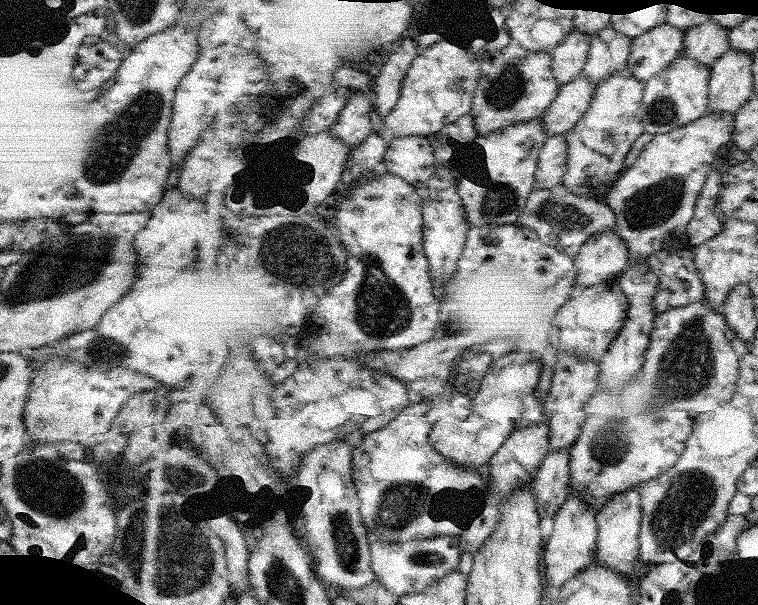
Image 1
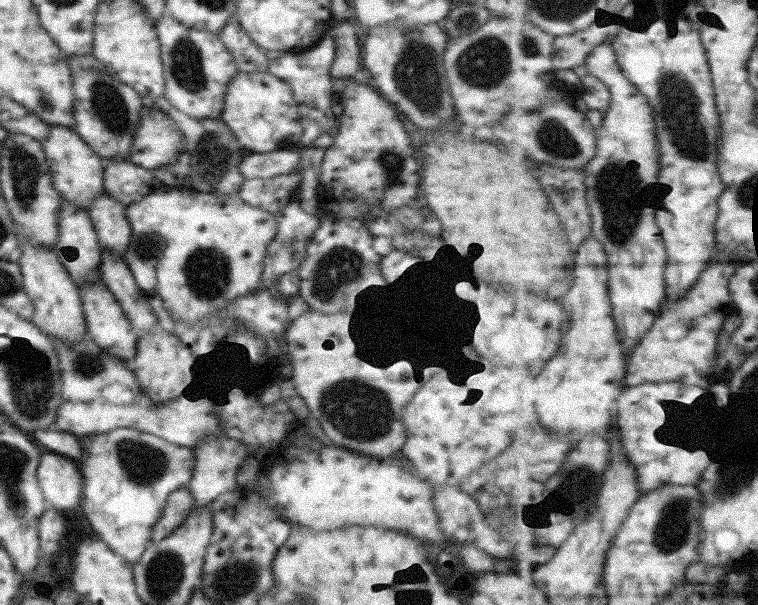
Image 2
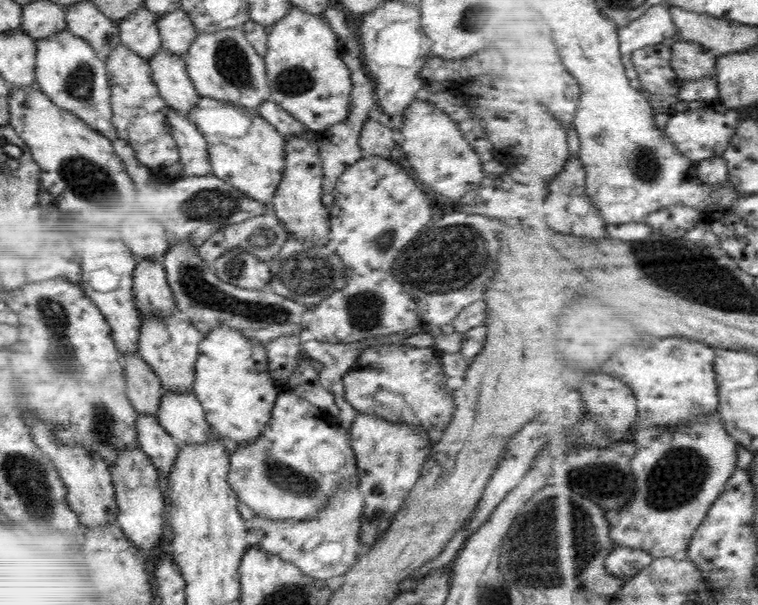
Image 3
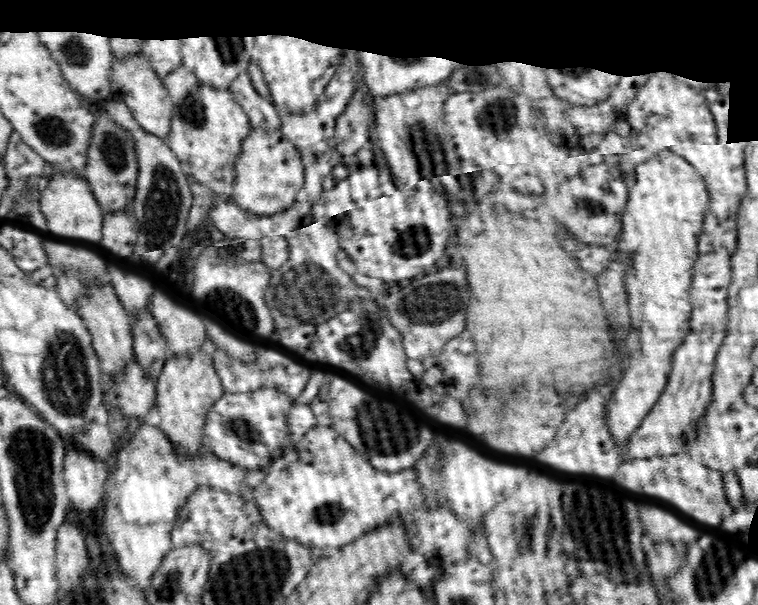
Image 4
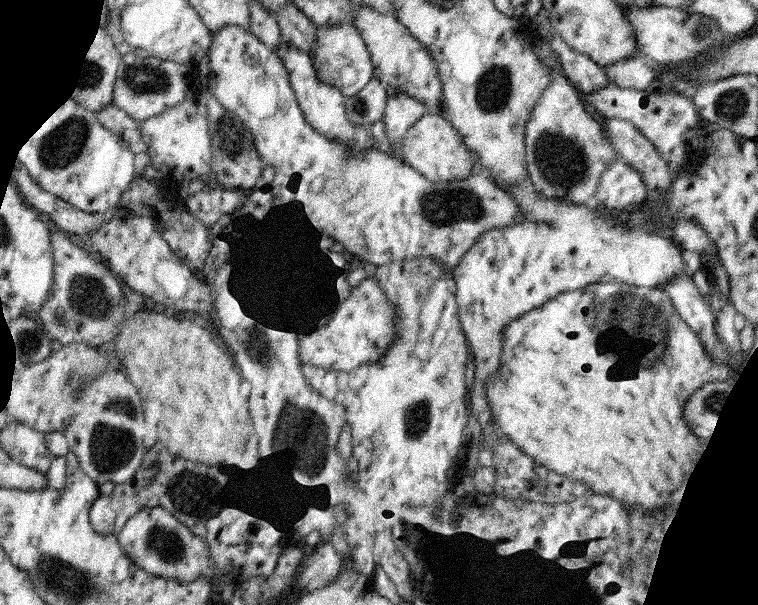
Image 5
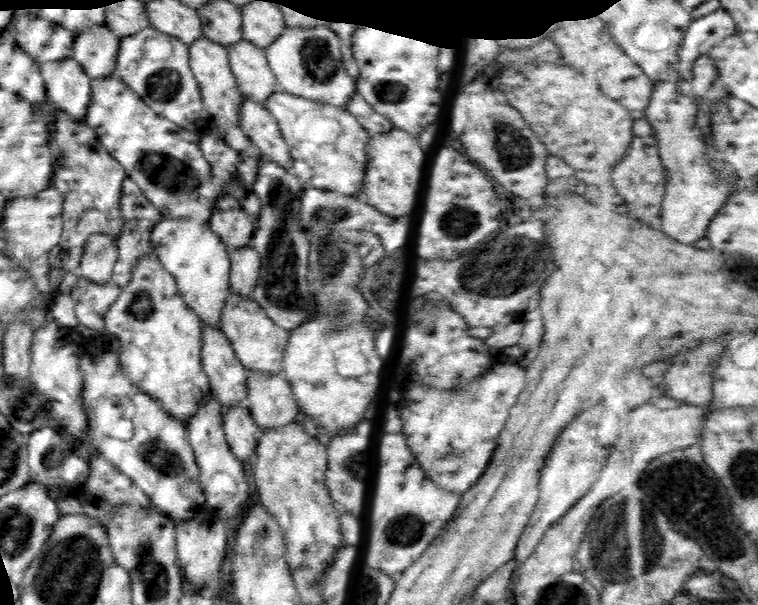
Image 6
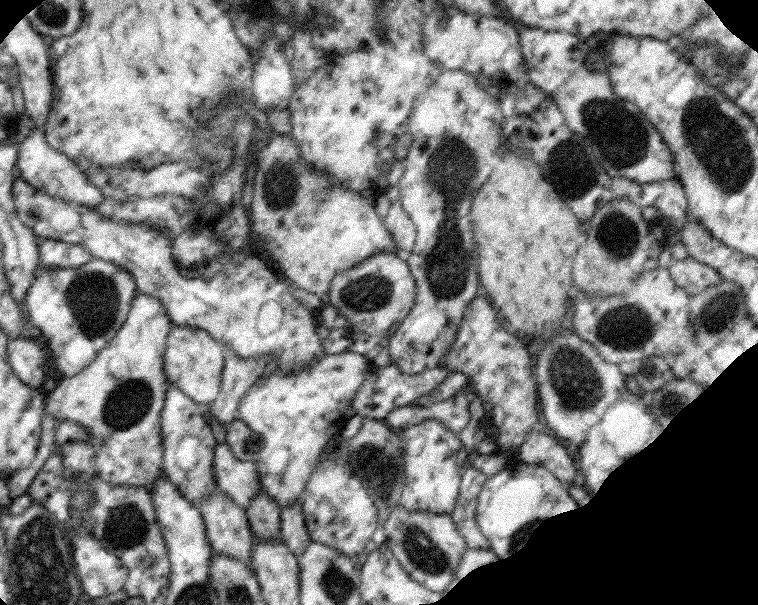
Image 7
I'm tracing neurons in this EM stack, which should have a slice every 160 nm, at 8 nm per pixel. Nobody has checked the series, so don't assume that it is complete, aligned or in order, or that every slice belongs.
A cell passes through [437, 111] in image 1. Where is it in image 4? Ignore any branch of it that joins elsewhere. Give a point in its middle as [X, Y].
[298, 44]

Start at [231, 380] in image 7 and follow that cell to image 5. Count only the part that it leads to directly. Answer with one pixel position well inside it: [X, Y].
[402, 111]

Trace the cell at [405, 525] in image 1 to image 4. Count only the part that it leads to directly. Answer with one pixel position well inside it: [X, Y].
[245, 430]

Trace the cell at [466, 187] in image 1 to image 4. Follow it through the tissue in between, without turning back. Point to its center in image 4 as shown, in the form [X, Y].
[206, 129]

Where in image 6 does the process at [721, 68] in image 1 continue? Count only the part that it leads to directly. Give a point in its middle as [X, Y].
[95, 52]

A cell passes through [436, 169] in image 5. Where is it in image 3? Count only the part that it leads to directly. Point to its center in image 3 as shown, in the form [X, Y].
[210, 537]

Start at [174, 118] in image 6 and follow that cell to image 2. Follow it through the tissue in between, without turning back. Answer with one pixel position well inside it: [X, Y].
[65, 5]

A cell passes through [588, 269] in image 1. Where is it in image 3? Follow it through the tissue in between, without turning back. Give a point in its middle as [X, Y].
[143, 236]

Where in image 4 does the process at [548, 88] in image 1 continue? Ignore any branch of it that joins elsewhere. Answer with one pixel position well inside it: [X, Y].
[217, 46]

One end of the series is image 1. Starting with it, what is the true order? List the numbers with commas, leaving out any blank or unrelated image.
1, 3, 6, 4, 2, 7, 5

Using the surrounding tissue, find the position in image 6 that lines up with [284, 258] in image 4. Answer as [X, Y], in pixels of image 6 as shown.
[385, 246]

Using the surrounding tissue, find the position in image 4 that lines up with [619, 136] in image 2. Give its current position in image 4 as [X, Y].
[650, 198]

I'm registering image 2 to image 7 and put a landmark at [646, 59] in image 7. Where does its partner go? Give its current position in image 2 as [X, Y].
[696, 221]

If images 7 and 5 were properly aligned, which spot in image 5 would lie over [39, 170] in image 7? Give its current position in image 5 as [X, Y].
[675, 263]

